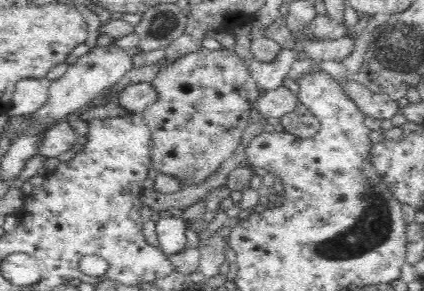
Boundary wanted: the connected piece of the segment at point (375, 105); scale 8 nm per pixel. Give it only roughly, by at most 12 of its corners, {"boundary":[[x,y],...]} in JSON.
{"boundary":[[346,78],[345,92],[367,116],[391,119],[400,111],[387,94],[371,94]]}

